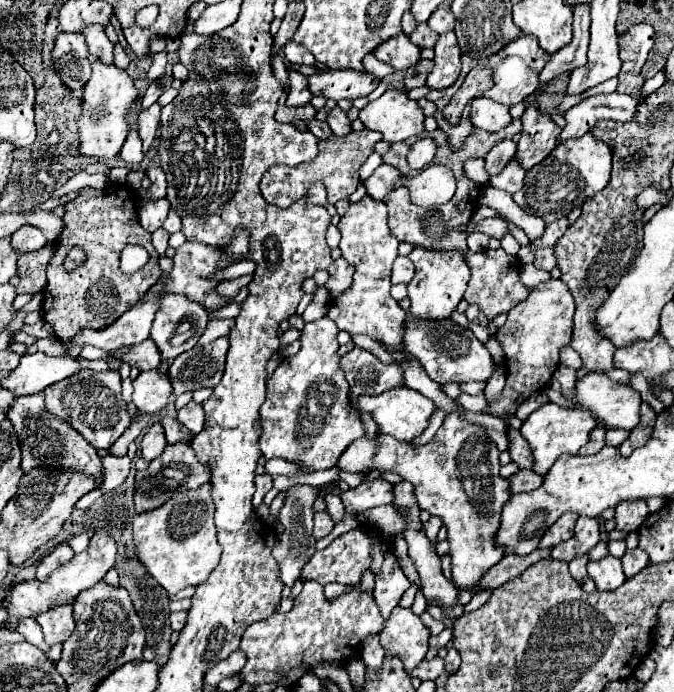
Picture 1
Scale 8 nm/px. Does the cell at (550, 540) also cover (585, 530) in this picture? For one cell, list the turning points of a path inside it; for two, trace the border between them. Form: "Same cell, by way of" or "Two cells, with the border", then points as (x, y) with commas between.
Two cells, with the border (551, 549), (561, 544), (561, 542), (566, 542), (567, 540), (570, 540), (570, 538), (574, 538), (574, 529), (577, 520), (580, 518), (580, 516)

